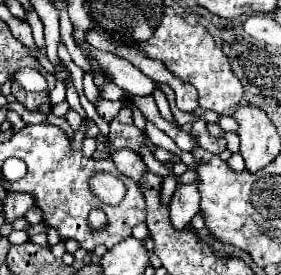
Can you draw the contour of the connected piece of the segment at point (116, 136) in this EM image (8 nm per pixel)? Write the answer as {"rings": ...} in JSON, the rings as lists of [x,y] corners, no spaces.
{"rings":[[[121,98],[121,102],[125,102],[127,106],[123,106],[119,110],[119,114],[115,116],[111,130],[109,130],[109,140],[113,144],[115,150],[121,148],[129,148],[133,152],[141,152],[143,146],[147,146],[151,152],[157,148],[147,134],[143,134],[135,124],[133,124],[133,100],[131,98]]]}

